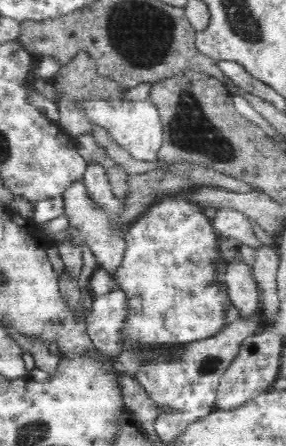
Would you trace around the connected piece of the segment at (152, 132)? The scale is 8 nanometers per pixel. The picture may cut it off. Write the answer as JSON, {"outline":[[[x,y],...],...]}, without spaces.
{"outline":[[[82,100],[80,107],[92,123],[104,127],[119,145],[133,158],[143,162],[157,162],[163,143],[163,124],[158,109],[150,100]]]}

